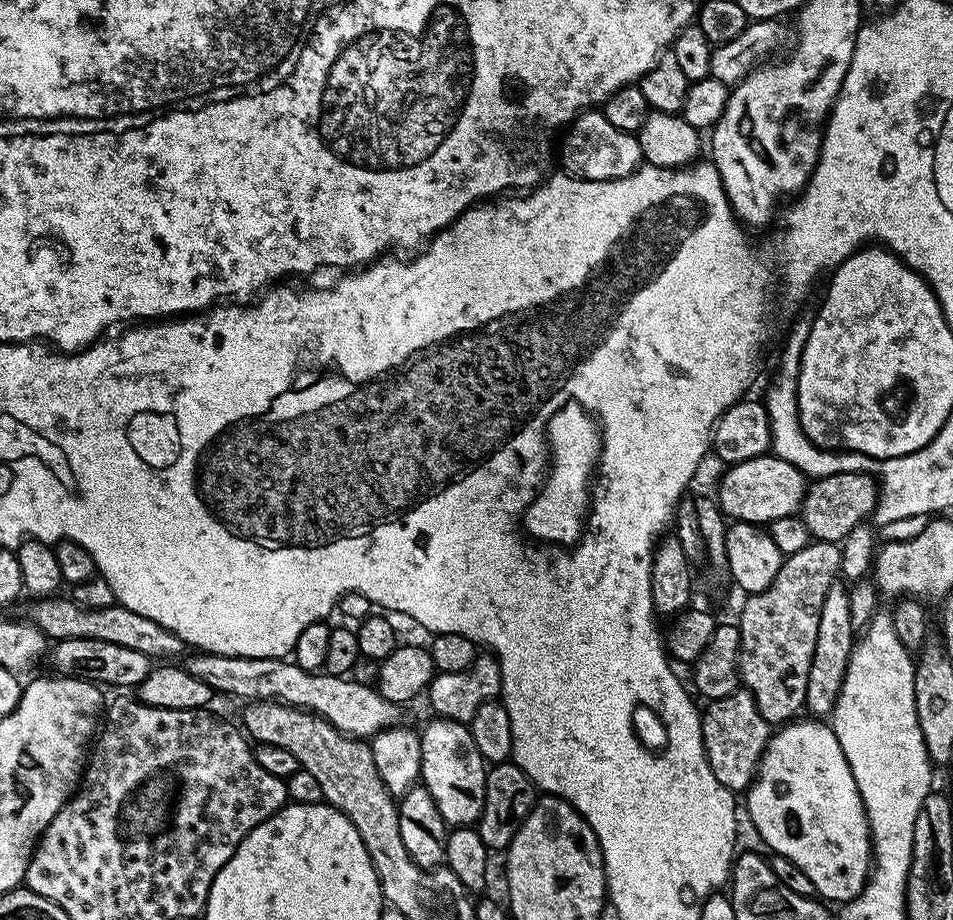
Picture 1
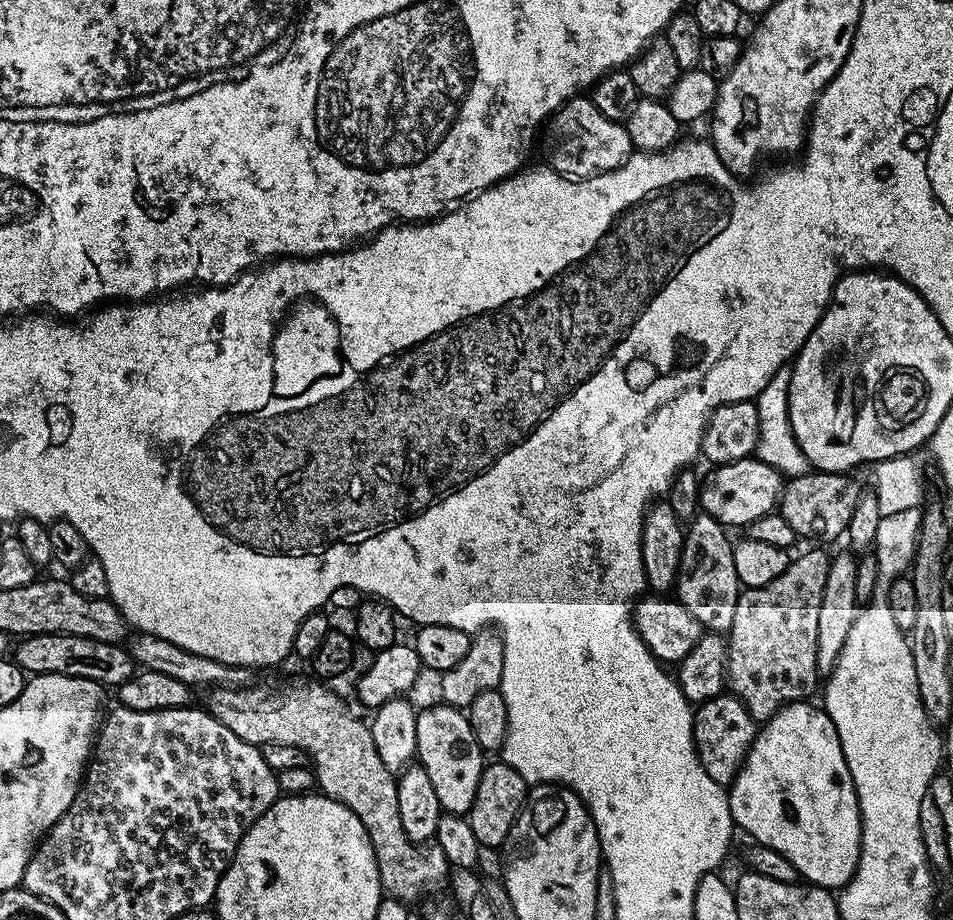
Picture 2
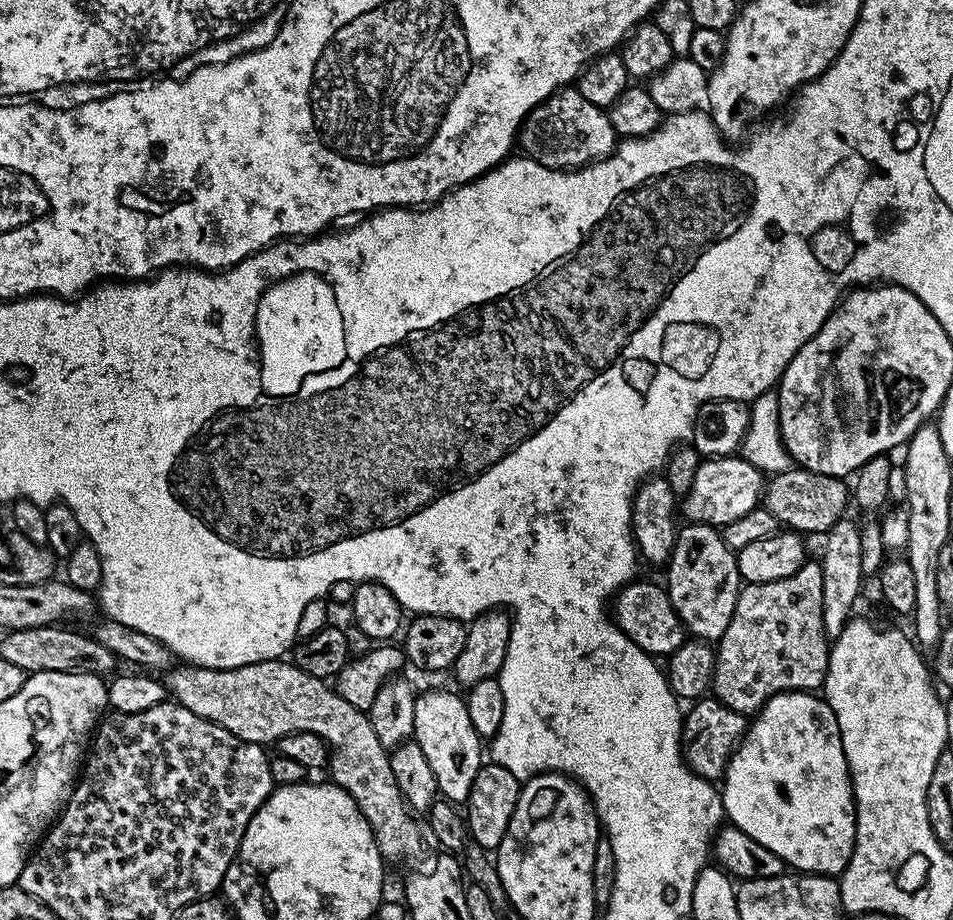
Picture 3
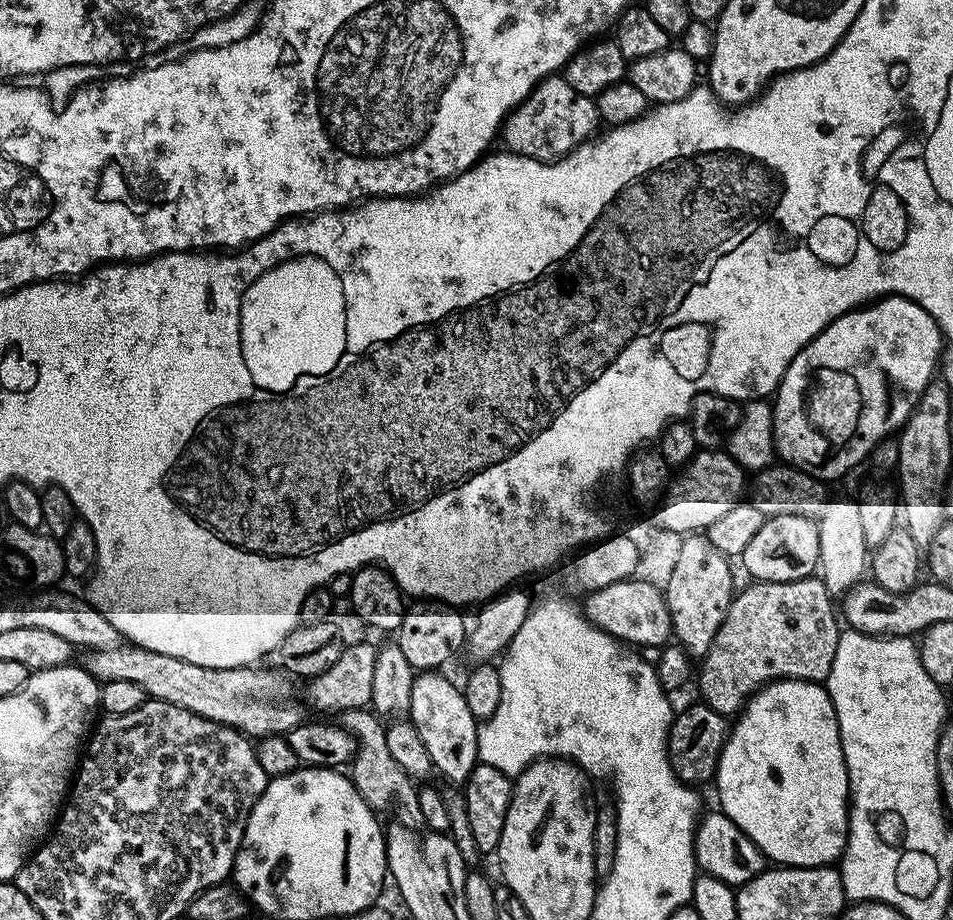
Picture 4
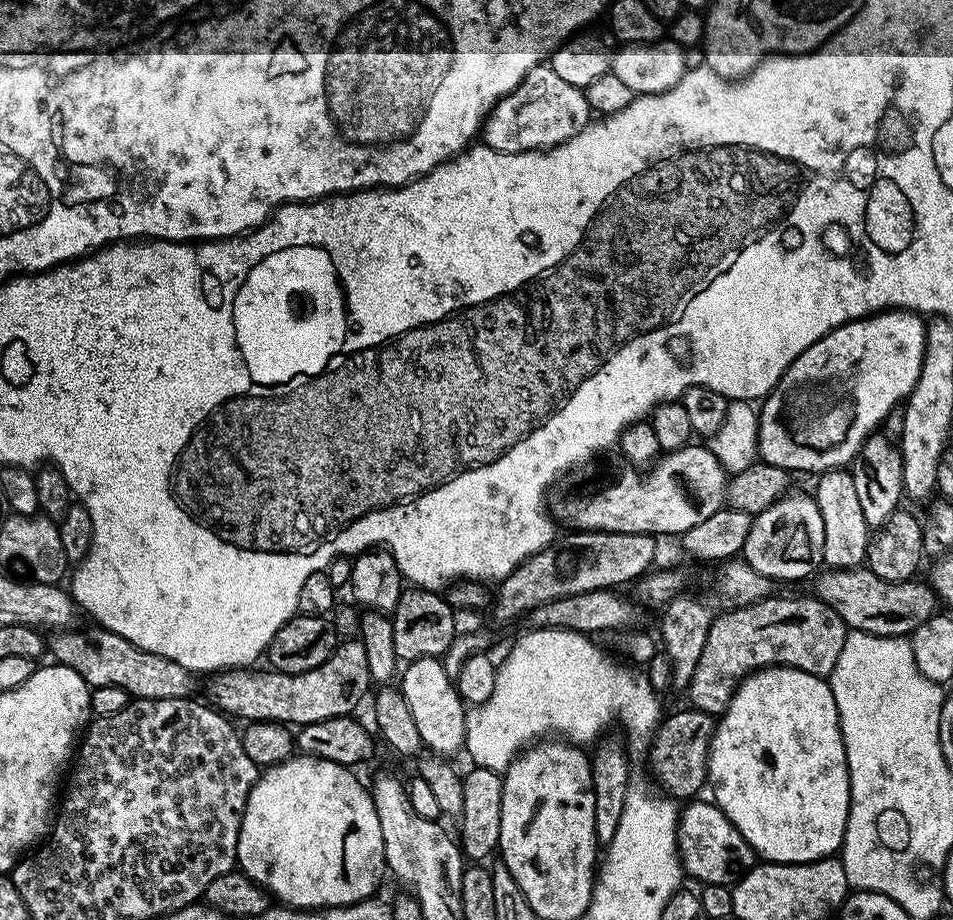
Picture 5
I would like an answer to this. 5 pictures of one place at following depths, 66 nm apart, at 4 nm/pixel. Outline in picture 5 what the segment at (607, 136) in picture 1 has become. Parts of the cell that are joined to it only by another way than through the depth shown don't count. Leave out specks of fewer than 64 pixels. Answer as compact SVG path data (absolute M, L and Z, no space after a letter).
M543 63L527 72L509 96L496 101L484 119L482 140L487 147L499 152L538 152L565 144L589 123L590 109L584 89L570 86L570 82L558 78L558 74Z

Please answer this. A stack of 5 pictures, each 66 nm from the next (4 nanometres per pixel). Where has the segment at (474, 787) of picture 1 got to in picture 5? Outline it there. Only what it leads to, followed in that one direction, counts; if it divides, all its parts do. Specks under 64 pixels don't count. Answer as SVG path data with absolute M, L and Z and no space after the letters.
M431 656L430 658L409 660L403 665L399 680L398 689L410 708L415 725L418 726L423 747L429 753L445 758L452 758L456 751L459 753L464 747L468 713L464 699L458 694L454 680L446 674L443 659Z

